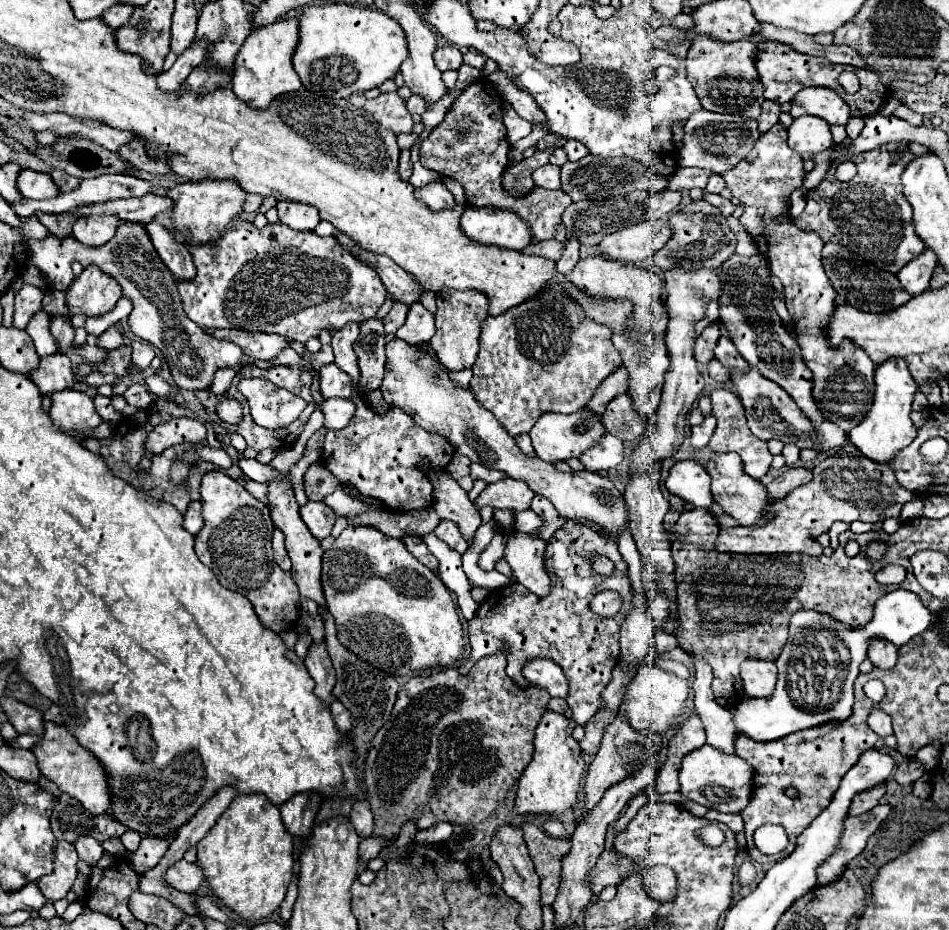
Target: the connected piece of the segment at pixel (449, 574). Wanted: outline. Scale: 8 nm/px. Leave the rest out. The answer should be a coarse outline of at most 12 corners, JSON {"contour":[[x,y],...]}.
{"contour":[[436,536],[422,540],[440,562],[438,574],[456,594],[466,620],[478,604],[462,570],[462,554]]}

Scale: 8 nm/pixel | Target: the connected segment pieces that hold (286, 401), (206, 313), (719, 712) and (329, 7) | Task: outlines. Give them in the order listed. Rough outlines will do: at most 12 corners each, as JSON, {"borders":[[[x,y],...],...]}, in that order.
{"borders":[[[262,378],[238,390],[254,422],[288,426],[307,405],[290,390]],[[238,220],[176,280],[204,330],[306,342],[386,288],[334,236]],[[694,660],[694,706],[708,744],[734,752],[730,710],[712,694],[712,668]],[[344,2],[304,6],[294,70],[326,98],[400,72],[394,18]]]}

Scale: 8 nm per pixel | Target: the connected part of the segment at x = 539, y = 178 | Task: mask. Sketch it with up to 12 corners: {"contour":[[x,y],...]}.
{"contour":[[554,164],[534,170],[536,186],[558,190],[560,168]]}

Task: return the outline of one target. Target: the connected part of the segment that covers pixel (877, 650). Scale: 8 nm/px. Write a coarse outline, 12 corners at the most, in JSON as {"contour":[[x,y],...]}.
{"contour":[[870,640],[868,658],[878,668],[892,668],[898,648],[888,640]]}

